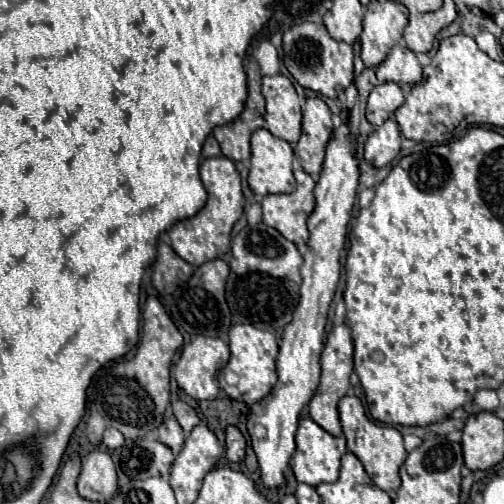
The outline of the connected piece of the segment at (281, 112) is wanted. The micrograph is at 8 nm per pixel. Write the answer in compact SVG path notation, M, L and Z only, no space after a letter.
M284 74L264 76L262 94L266 98L266 128L274 136L296 144L302 134L302 108L290 78Z

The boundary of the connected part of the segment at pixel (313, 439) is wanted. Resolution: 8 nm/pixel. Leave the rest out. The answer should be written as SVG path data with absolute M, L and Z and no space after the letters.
M302 418L296 434L296 452L292 456L296 480L308 486L336 482L344 452L346 440L342 436L330 436L314 420Z

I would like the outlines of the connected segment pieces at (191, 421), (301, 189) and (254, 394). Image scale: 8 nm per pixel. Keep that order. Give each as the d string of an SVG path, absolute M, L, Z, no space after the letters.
M178 400L178 402L172 404L172 412L174 412L174 416L176 416L176 420L178 420L178 424L182 426L184 432L190 432L190 430L200 422L196 410L190 408L190 406L188 406L186 402L182 402L182 400Z
M294 170L298 188L292 194L268 194L262 200L262 220L266 226L276 228L286 240L298 248L308 244L306 218L314 210L314 180L304 170Z
M236 324L228 332L228 344L230 344L230 360L224 366L224 370L218 374L220 388L234 400L240 400L244 404L254 404L266 398L276 384L276 356L278 356L278 342L272 332L254 328L252 324Z

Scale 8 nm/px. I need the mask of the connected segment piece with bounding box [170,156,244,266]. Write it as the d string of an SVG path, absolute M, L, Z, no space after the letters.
M218 156L208 158L200 164L200 178L204 178L204 188L208 192L206 206L192 218L186 218L170 230L170 242L174 252L192 266L202 266L204 262L222 258L230 252L230 232L232 226L244 214L244 194L240 186L240 174L234 168L234 162Z

